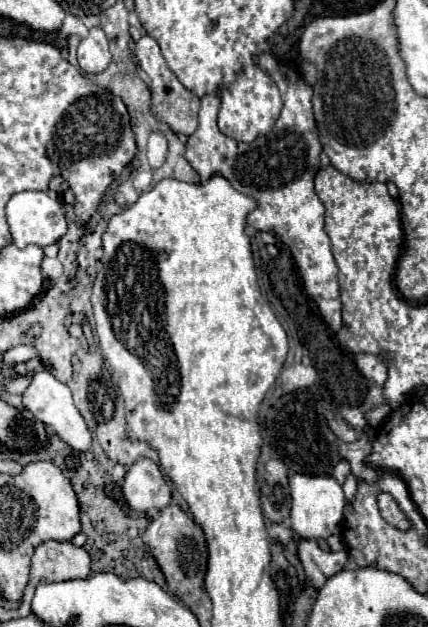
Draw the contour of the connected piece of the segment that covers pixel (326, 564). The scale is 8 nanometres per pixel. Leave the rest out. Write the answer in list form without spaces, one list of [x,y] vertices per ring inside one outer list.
[[[298,539],[298,557],[304,565],[306,577],[316,585],[322,587],[326,577],[340,571],[348,559],[346,551],[340,553],[324,553],[314,539]]]

